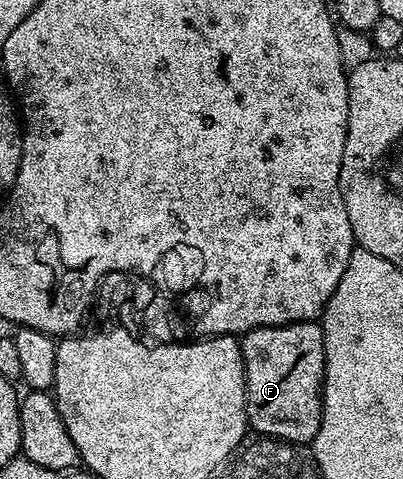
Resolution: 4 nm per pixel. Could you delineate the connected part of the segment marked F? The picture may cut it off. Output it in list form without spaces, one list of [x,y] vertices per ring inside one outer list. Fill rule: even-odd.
[[[316,320],[243,333],[244,393],[253,433],[307,445],[318,434],[324,386],[324,330]]]

